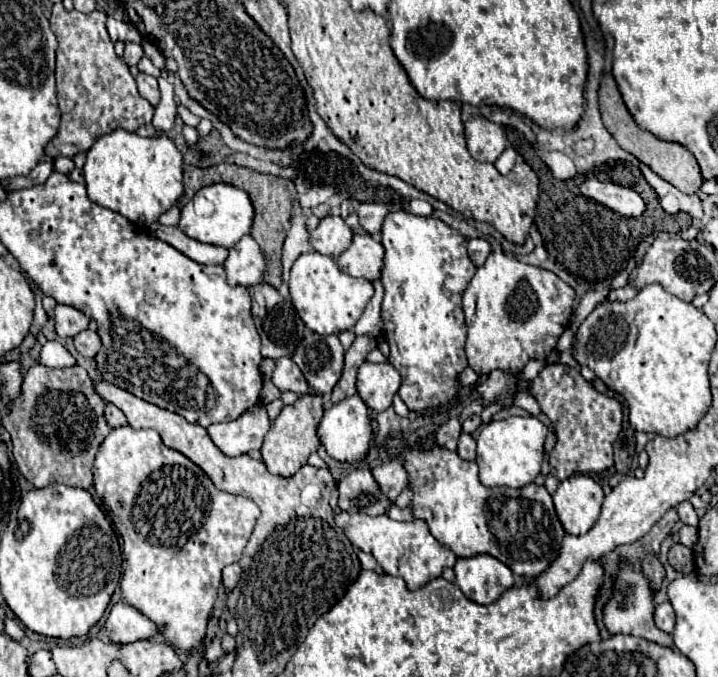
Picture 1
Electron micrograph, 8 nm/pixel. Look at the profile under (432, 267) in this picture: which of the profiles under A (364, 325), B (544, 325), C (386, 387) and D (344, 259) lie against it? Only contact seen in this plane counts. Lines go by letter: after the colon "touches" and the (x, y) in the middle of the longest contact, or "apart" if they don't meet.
A: touches (381, 306)
B: touches (464, 317)
C: touches (398, 372)
D: touches (383, 255)

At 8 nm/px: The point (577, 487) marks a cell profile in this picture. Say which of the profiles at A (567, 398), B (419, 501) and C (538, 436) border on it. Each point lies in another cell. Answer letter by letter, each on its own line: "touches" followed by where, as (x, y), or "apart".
A: touches (576, 473)
B: touches (558, 515)
C: apart

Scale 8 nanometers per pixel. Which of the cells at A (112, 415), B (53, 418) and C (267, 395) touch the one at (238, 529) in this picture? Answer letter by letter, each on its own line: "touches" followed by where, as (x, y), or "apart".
A: touches (119, 426)
B: touches (95, 456)
C: apart

